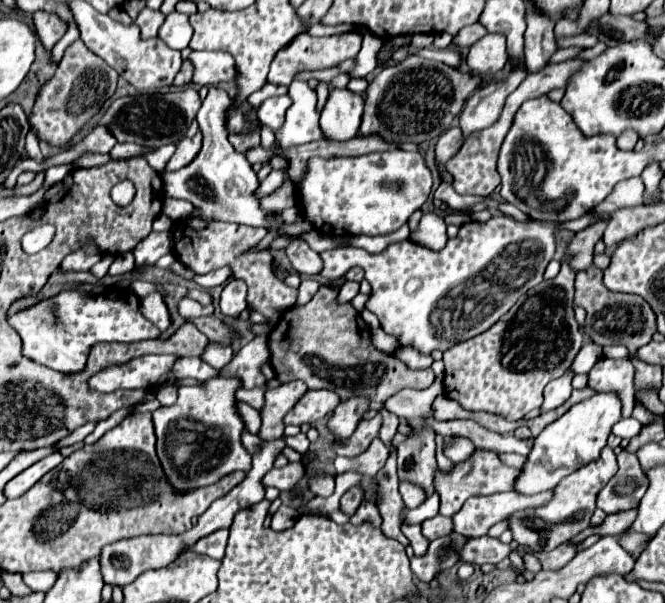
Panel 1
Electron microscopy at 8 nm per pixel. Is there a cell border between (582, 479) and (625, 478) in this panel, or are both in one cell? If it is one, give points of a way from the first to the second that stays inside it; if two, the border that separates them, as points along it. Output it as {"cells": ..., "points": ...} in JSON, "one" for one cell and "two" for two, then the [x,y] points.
{"cells":"two","points":[[597,508],[599,492],[608,484],[608,481],[614,477],[619,469],[617,456]]}

